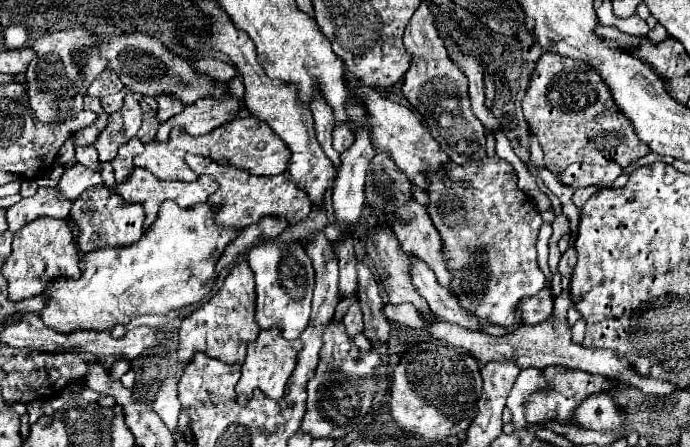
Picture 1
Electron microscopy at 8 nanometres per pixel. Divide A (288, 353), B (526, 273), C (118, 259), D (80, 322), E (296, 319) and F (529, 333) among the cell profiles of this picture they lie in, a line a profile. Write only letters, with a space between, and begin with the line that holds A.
A
B
C D
E
F

